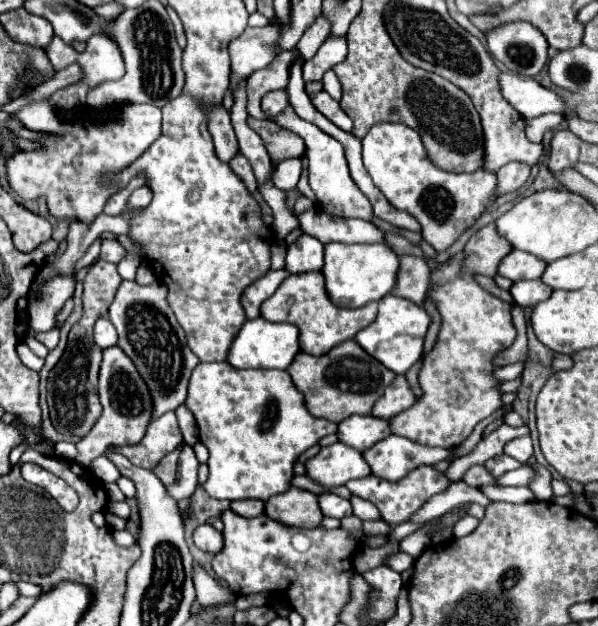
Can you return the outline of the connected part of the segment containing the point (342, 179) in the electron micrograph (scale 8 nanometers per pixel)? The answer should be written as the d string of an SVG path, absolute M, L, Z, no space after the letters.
M288 106L282 114L278 114L274 122L278 126L298 134L304 140L306 158L308 158L308 172L310 172L310 188L314 190L314 194L318 198L318 208L328 212L328 214L342 216L342 218L364 218L364 220L370 220L372 218L372 206L366 200L366 196L356 188L354 180L350 178L348 162L346 162L342 144L338 140L334 140L332 136L320 132L320 128L316 128L314 124L308 124L306 120L298 118L294 114L292 106Z

